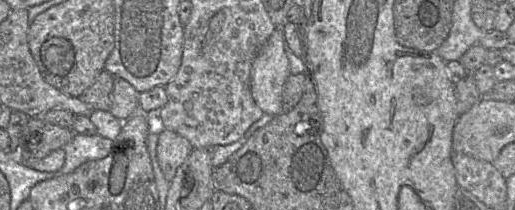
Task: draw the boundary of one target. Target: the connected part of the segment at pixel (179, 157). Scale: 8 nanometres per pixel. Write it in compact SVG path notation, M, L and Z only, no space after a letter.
M167 129L159 130L156 154L161 171L167 181L172 181L177 169L193 149L190 142L178 133Z

